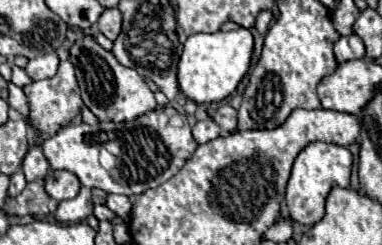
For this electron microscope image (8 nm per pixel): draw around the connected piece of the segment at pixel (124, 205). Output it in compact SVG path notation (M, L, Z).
M107 195L107 203L105 203L115 215L119 215L125 223L129 221L129 213L131 213L131 201L127 195Z

